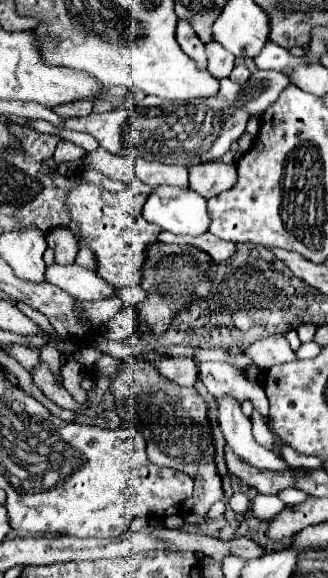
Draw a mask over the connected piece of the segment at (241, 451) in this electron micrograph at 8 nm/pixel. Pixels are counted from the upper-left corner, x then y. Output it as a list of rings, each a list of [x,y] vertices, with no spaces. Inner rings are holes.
[[[218,399],[220,413],[220,429],[226,437],[226,443],[232,447],[236,457],[256,469],[284,469],[288,463],[282,461],[276,453],[268,451],[252,437],[252,423],[242,415],[240,405],[232,403],[232,399]]]

